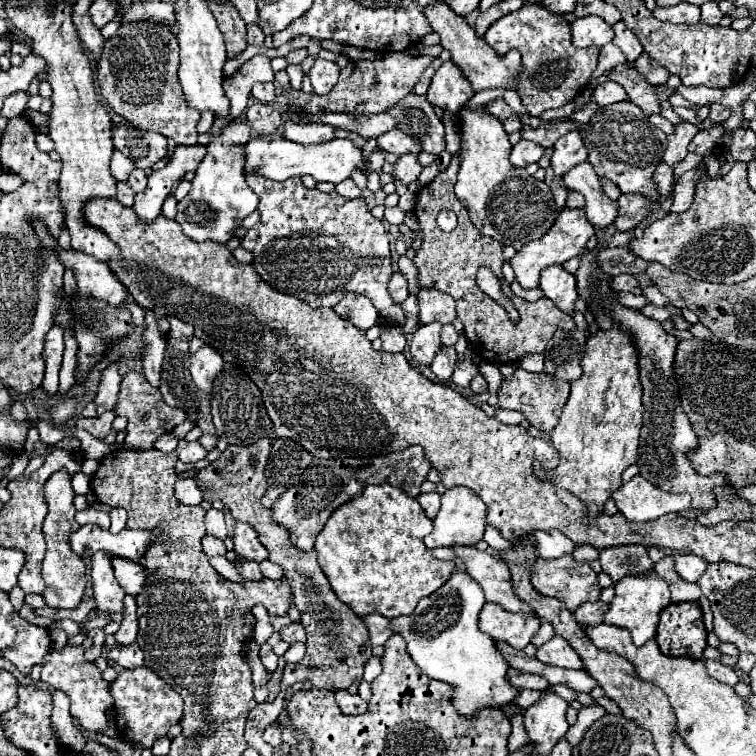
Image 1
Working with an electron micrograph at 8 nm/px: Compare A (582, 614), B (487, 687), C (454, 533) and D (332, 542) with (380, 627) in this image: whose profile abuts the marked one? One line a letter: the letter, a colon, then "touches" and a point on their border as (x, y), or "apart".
A: apart
B: touches (390, 626)
C: apart
D: touches (377, 613)

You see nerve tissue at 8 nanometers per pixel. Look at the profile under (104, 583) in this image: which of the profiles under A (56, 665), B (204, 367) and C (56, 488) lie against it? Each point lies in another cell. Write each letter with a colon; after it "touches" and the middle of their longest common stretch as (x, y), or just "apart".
A: apart
B: apart
C: touches (88, 570)

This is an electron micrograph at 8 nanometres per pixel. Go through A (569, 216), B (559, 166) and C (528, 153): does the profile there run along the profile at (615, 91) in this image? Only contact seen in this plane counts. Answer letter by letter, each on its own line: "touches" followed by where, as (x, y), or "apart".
A: apart
B: apart
C: apart

